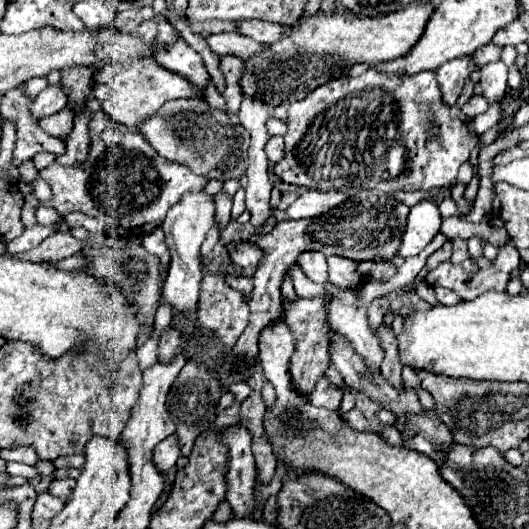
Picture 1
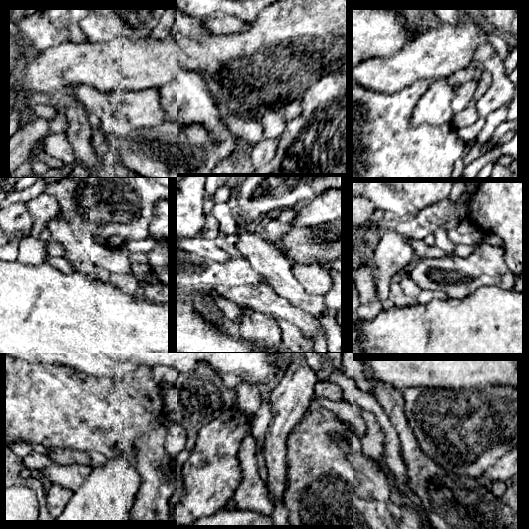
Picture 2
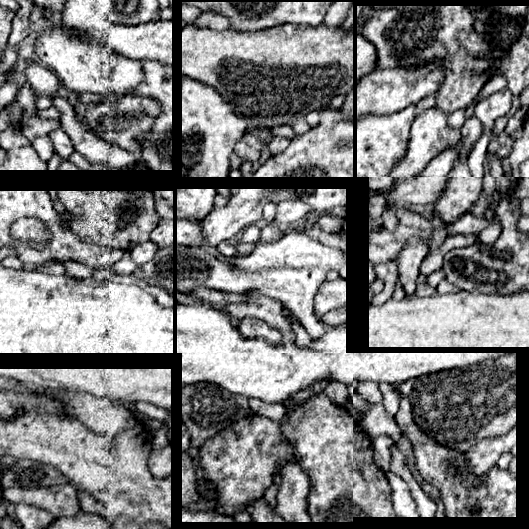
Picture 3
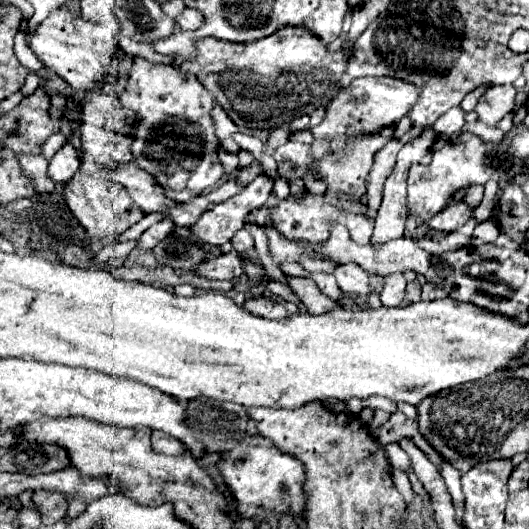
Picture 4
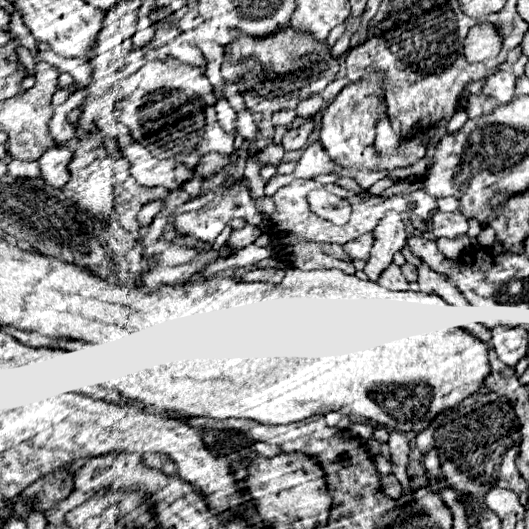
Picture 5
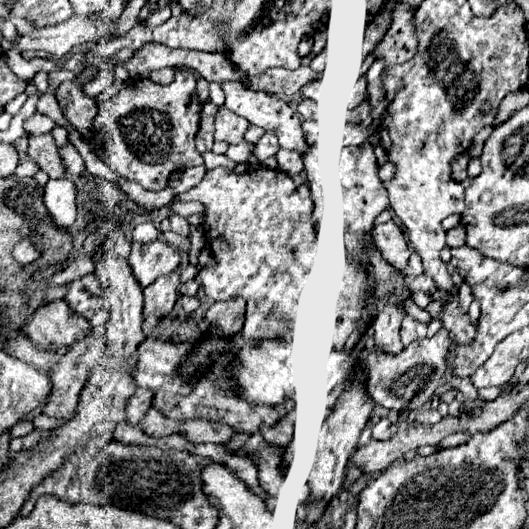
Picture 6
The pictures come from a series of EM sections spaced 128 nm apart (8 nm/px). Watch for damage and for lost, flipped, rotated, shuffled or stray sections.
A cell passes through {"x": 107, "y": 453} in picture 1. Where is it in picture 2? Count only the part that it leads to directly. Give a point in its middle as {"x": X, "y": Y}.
{"x": 102, "y": 507}

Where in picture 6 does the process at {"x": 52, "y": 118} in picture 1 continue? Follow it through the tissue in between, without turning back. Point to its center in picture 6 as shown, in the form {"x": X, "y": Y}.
{"x": 61, "y": 196}

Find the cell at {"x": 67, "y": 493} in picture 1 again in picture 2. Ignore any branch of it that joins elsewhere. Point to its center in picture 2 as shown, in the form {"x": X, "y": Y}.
{"x": 72, "y": 477}

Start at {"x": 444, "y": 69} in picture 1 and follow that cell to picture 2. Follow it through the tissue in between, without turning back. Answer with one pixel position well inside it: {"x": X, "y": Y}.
{"x": 433, "y": 108}

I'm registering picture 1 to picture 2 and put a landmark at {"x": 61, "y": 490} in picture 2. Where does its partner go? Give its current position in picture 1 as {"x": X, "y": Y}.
{"x": 47, "y": 497}

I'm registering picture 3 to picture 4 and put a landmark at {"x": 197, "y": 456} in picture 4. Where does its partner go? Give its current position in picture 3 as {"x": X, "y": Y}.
{"x": 202, "y": 448}

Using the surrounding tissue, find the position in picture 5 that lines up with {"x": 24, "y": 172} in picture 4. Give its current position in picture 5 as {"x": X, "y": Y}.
{"x": 17, "y": 161}

